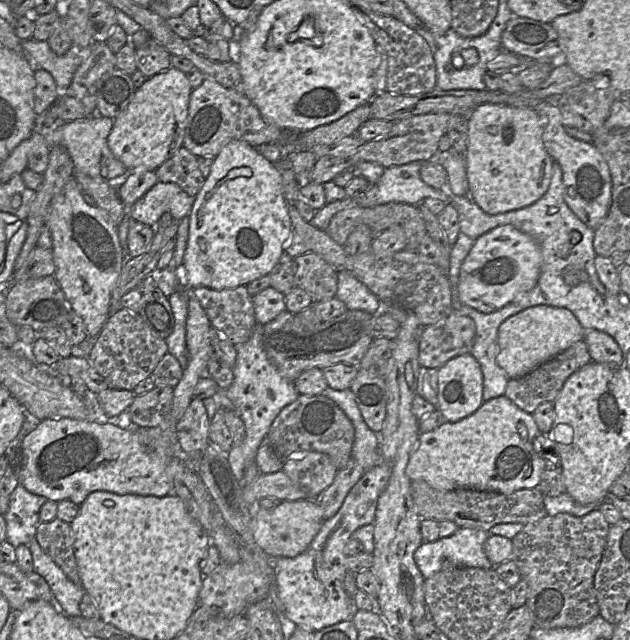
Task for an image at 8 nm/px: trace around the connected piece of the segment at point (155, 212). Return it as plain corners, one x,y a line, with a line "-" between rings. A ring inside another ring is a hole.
157,182
132,206
128,207
129,217
152,226
154,229
165,212
180,221
188,216
195,197
188,195
175,183

